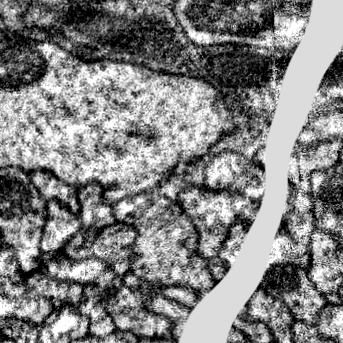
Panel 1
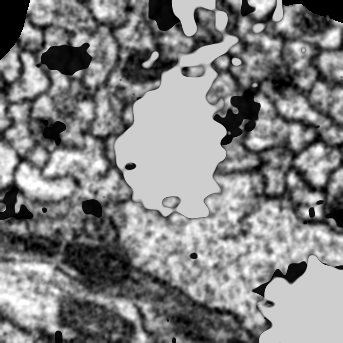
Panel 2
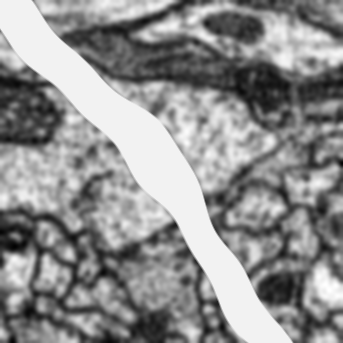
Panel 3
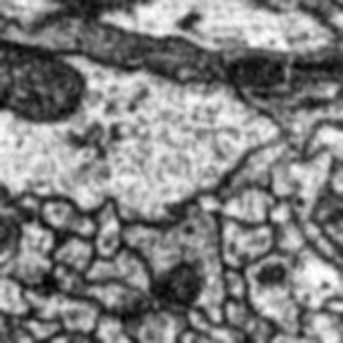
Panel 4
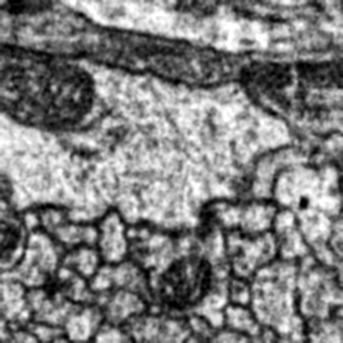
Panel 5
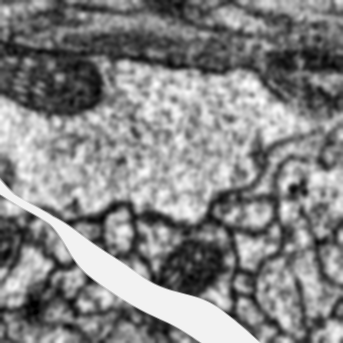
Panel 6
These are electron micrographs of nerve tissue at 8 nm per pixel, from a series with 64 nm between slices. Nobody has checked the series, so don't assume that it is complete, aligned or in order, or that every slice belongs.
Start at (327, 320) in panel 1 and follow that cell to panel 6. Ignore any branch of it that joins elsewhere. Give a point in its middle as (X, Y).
(329, 336)

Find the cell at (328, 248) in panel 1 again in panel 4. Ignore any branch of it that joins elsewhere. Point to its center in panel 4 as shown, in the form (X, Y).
(314, 281)

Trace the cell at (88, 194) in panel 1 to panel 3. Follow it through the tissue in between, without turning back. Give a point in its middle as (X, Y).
(90, 265)

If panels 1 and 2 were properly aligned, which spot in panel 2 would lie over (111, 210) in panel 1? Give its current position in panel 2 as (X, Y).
(259, 168)

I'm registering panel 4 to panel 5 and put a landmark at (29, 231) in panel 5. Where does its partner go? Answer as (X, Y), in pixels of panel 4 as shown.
(25, 230)

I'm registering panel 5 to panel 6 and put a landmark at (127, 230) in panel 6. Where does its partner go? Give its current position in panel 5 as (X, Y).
(122, 242)

